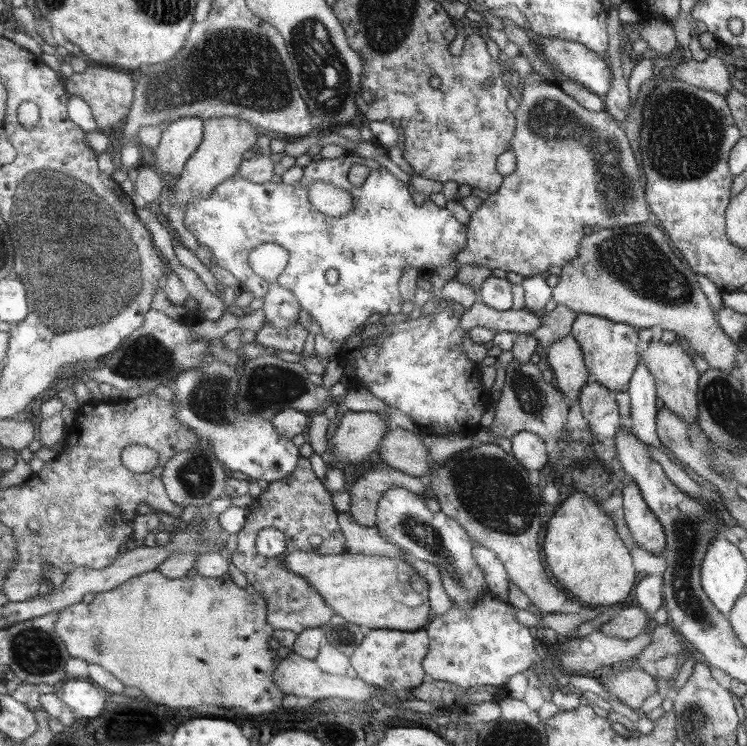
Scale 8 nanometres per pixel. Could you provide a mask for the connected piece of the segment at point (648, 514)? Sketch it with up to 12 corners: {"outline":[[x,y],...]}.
{"outline":[[626,478],[620,495],[624,521],[636,546],[663,552],[662,524]]}

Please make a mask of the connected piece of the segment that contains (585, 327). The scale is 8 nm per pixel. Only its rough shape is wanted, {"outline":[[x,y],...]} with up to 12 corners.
{"outline":[[578,313],[570,335],[591,380],[629,389],[639,362],[631,326]]}

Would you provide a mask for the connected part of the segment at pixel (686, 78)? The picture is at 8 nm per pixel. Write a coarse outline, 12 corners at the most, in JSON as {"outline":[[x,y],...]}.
{"outline":[[715,54],[683,59],[671,77],[724,96],[730,69]]}

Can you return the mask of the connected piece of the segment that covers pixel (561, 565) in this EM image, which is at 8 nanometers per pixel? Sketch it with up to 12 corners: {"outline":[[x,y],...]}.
{"outline":[[571,494],[543,541],[576,605],[607,607],[635,584],[614,522]]}

